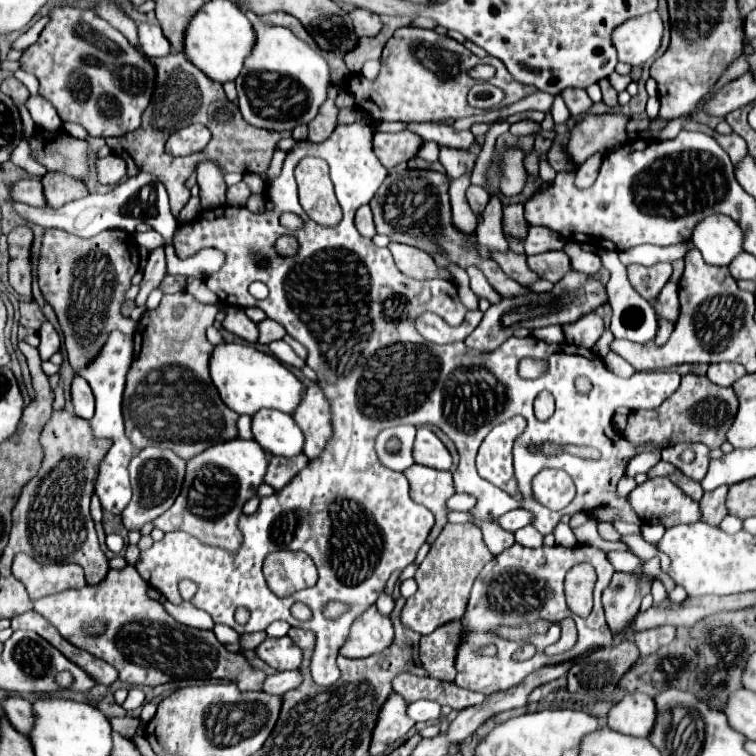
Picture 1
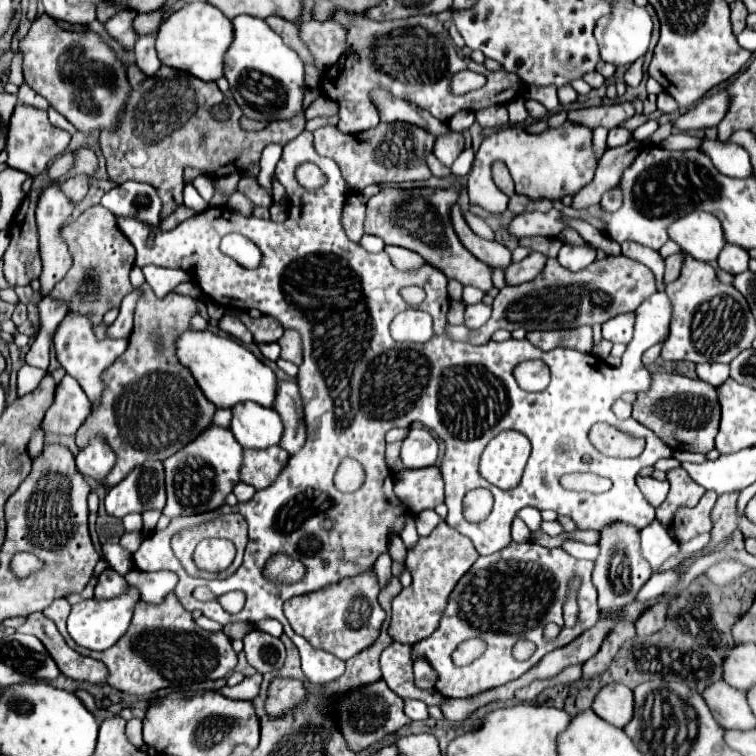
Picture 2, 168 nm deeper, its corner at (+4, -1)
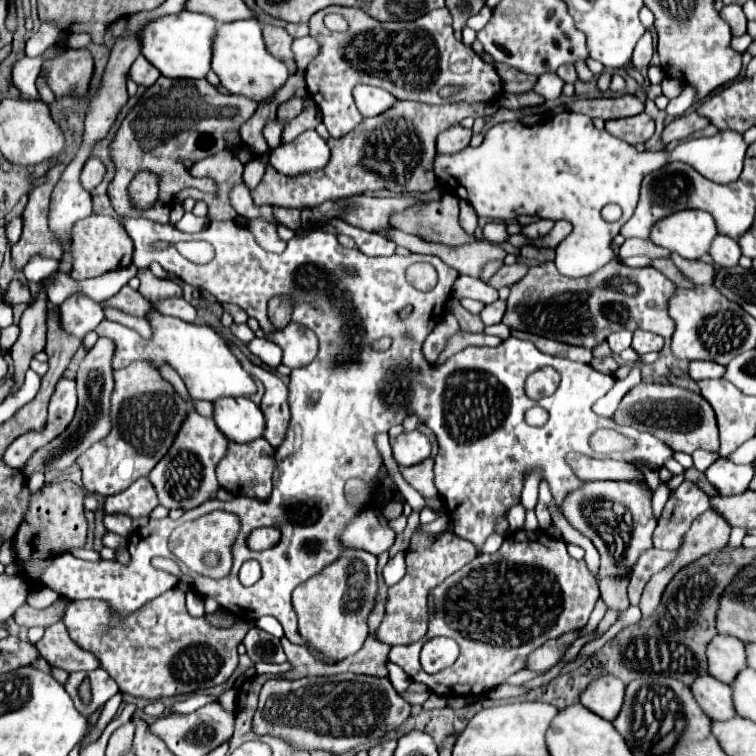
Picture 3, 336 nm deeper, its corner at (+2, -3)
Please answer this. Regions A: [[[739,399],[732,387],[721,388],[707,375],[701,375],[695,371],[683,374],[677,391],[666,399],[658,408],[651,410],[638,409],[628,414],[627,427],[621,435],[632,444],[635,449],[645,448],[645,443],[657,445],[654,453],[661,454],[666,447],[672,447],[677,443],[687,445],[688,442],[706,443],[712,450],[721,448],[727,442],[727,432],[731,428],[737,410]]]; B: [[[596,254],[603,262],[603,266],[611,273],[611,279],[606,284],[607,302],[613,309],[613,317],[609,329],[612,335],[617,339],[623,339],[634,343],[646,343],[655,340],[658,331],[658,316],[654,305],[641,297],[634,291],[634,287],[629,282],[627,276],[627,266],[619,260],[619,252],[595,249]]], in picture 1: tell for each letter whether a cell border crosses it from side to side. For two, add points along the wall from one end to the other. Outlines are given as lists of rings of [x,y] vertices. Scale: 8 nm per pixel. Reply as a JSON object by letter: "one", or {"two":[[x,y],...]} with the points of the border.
{"A":"one","B":"one"}

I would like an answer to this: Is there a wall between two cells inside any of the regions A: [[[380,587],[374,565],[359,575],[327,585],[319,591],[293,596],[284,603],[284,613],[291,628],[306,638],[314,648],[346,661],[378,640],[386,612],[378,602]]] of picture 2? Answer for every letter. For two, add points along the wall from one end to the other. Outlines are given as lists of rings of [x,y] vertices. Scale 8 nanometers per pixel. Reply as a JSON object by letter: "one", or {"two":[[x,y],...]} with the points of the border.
{"A":"one"}

